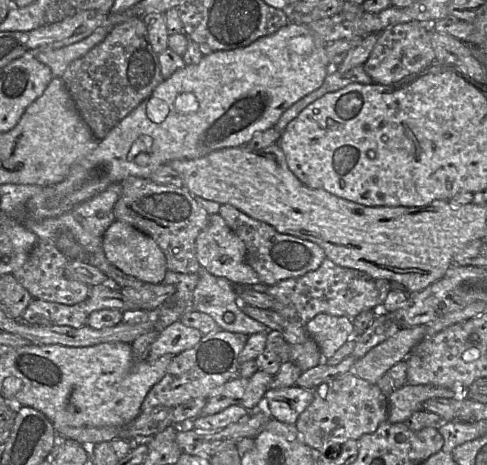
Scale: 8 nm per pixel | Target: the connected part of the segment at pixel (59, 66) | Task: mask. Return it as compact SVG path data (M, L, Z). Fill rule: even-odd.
M99 27L83 40L59 49L39 53L36 59L50 69L53 77L61 78L71 62L81 58L100 44L112 28Z

